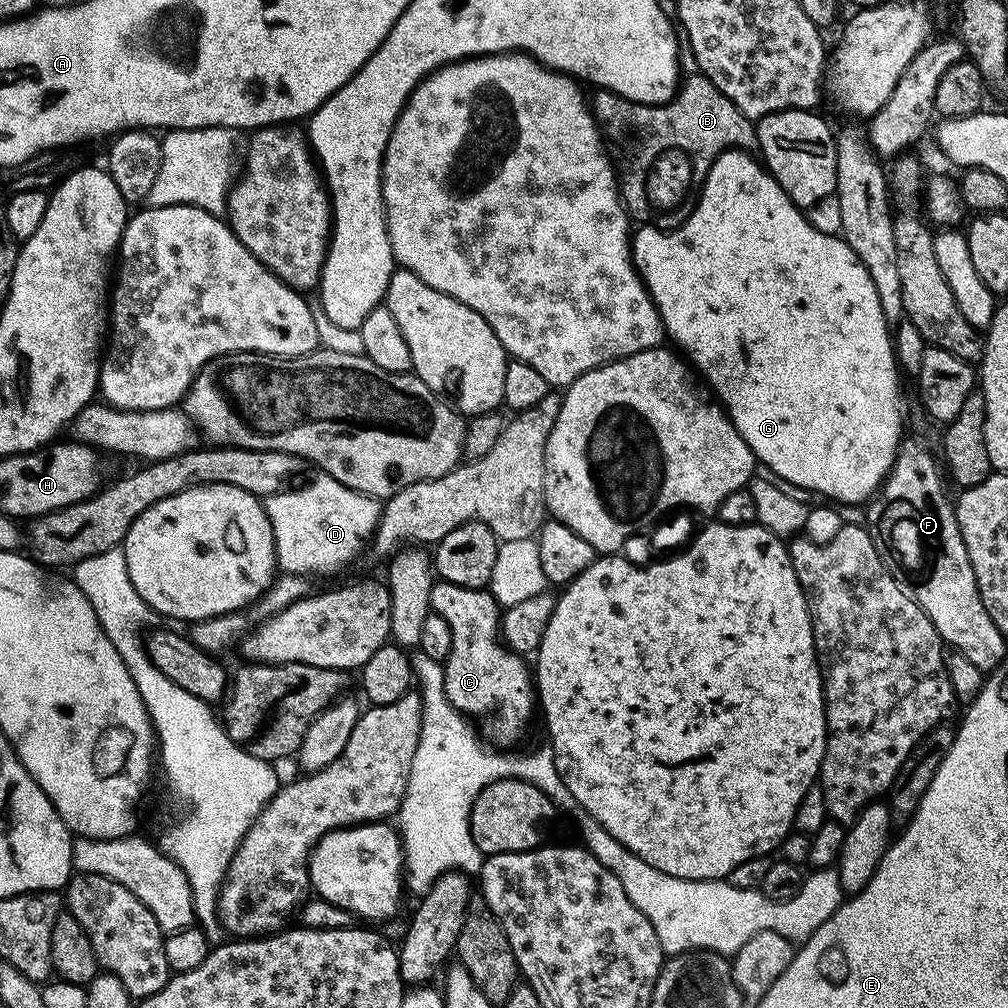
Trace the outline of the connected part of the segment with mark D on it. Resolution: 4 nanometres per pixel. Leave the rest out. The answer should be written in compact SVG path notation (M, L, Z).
M320 474L317 477L317 480L310 481L305 488L296 486L263 501L274 534L279 571L290 576L313 578L312 576L332 576L335 572L342 571L363 548L366 548L376 531L376 525L380 522L381 501L342 486L342 482L338 482L332 476Z

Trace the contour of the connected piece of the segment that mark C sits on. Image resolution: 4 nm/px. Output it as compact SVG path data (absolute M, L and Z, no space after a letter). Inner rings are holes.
M437 579L430 590L430 602L432 603L432 611L437 612L442 618L446 618L446 626L450 626L450 634L452 635L452 649L450 650L447 660L443 661L442 664L444 670L444 697L453 708L456 708L469 718L475 718L475 716L492 716L493 730L504 740L514 739L515 736L527 726L528 719L532 716L532 704L534 708L534 680L530 675L529 665L528 668L524 665L524 663L526 663L525 657L517 656L515 652L510 651L507 646L502 643L501 637L498 635L502 612L496 600L492 597L491 591L485 590L484 588L467 588L466 586L458 586L454 582Z

